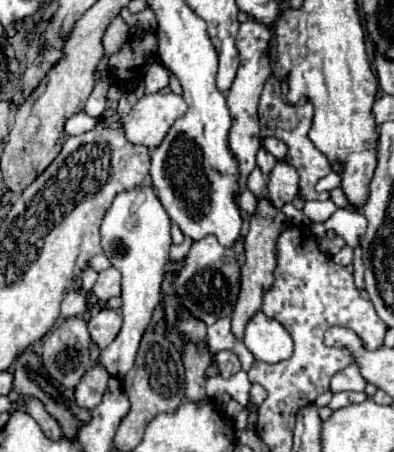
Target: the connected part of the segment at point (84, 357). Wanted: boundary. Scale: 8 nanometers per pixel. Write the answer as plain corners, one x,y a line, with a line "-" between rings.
64,320
60,322
50,338
44,342
44,354
42,354
44,368
54,376
62,386
74,388
78,380
82,378
82,372
90,368
90,334
84,320

